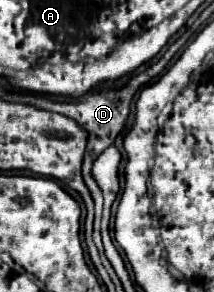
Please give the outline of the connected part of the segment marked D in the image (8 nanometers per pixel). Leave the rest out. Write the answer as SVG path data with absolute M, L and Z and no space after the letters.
M180 40L180 42L174 42L166 52L164 52L164 56L154 64L154 66L150 66L148 70L144 70L142 74L138 74L136 78L132 78L122 90L118 90L118 92L106 92L106 94L90 94L90 96L86 96L86 98L82 98L82 100L78 100L78 102L56 102L56 100L50 100L50 98L44 98L44 96L40 96L40 94L34 94L34 96L30 96L30 94L26 94L26 98L22 100L24 104L30 104L30 106L38 106L40 110L50 110L50 112L58 112L58 114L64 114L64 116L68 116L68 118L72 118L72 120L76 120L82 128L86 128L86 132L88 132L88 146L86 146L86 156L84 156L84 164L82 164L82 178L84 178L84 182L86 182L86 186L88 186L88 190L90 190L90 194L92 194L92 198L94 198L94 202L96 202L96 214L100 214L102 212L102 192L100 192L100 188L96 186L96 182L92 180L92 176L90 176L90 166L92 166L92 152L94 152L94 156L98 156L98 154L102 154L112 142L114 142L114 138L122 132L122 128L124 128L124 122L126 122L126 118L128 118L128 114L130 114L130 102L132 102L132 98L134 98L134 94L146 84L146 82L150 82L154 76L158 76L164 68L166 68L166 64L172 60L172 56L180 50L180 46L182 46L184 42Z

